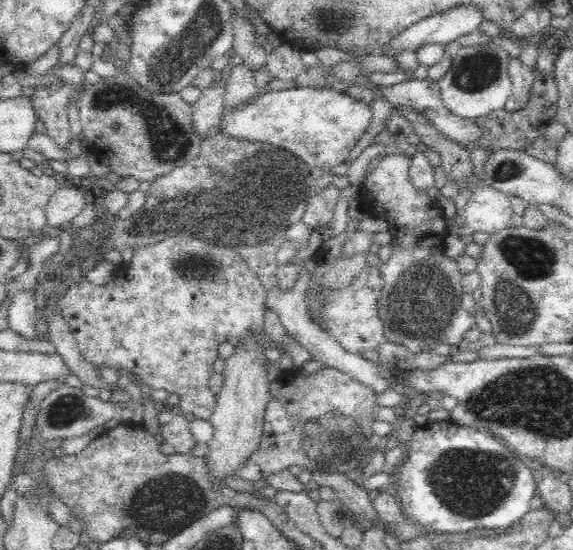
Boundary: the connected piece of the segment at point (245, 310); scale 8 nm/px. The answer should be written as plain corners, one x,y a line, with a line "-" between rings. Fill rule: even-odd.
176,235
164,239
161,243
145,246
133,251
134,256
129,266
124,263
119,263
119,273
112,277
112,281
108,281
102,287
96,287
84,279
71,284
65,289
57,300
54,300
54,305
58,306
58,311
64,322
68,325
71,334
75,337
78,349
82,357
94,367
100,368
102,365
111,367
117,370
125,369
126,373
135,374
140,377
140,381
144,383
146,390
164,389
168,393
174,393
180,398
180,402
176,410
182,413
189,420
191,419
204,419
207,420
208,416
215,408
215,395
209,391
209,381
214,373
214,363
218,359
218,345
222,345
224,341
232,341
232,339
250,339
256,333
264,331
264,322
266,321
265,311
267,308
266,302
266,288
262,286
260,278
247,266
247,263
238,256
236,251
230,251
226,247
216,247
204,241
198,241
188,235

